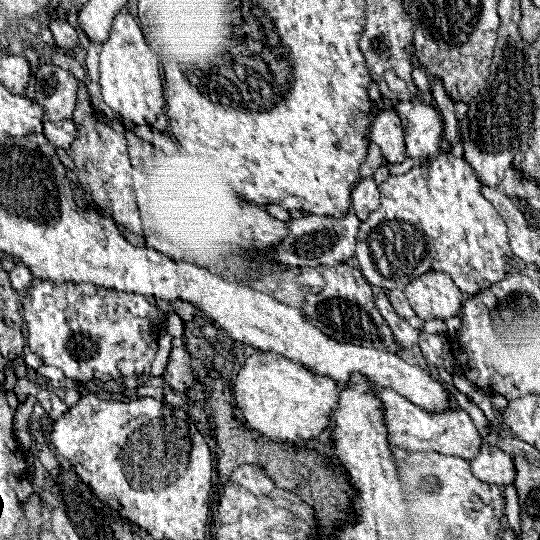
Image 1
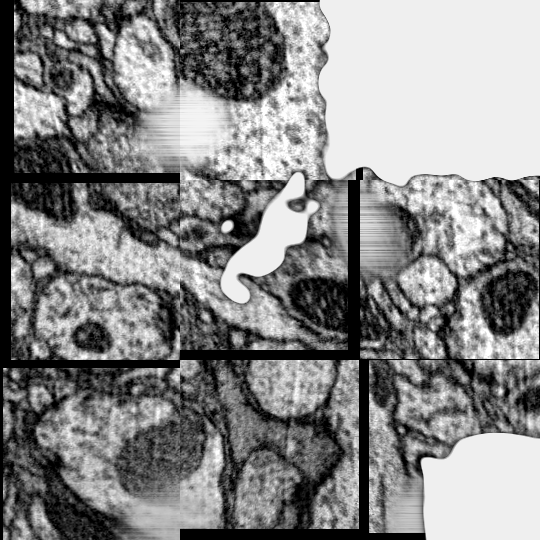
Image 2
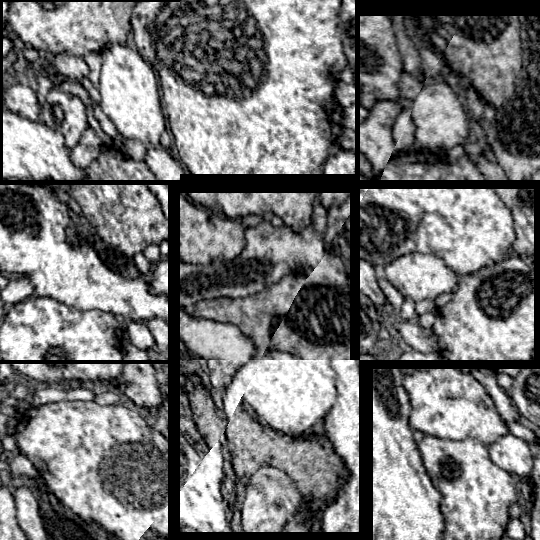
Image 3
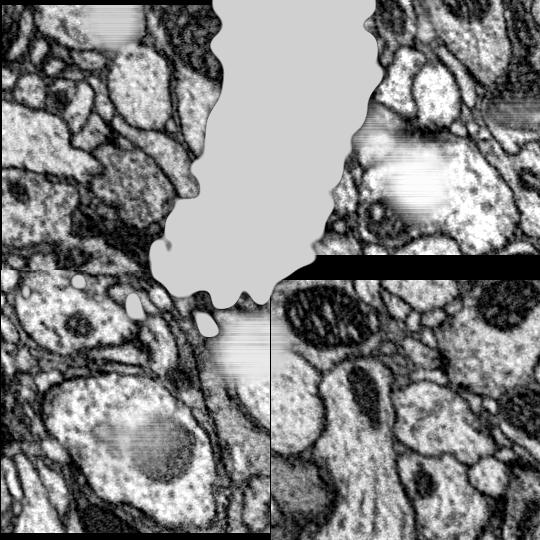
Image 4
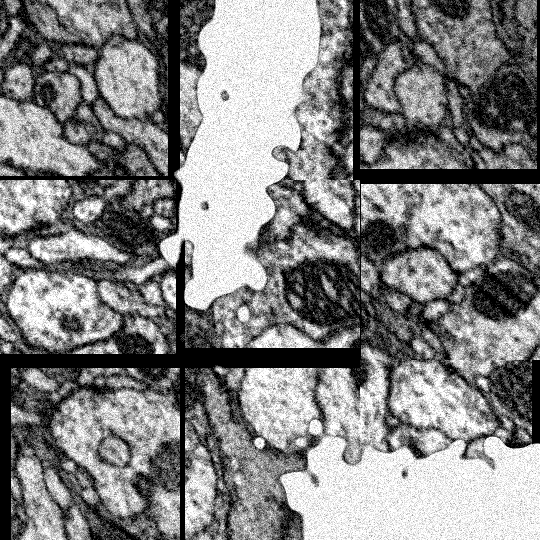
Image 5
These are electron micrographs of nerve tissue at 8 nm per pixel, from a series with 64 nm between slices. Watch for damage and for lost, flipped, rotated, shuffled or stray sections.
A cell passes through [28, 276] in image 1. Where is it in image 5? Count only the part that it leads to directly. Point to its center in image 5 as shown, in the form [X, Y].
[73, 245]

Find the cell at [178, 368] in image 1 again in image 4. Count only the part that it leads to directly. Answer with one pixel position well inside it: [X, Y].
[156, 349]

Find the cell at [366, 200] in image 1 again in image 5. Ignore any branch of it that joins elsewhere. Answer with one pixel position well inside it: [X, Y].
[365, 146]

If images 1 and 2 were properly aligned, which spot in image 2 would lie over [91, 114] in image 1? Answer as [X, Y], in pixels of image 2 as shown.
[107, 107]

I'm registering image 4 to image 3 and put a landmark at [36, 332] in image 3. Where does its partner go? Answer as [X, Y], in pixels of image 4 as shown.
[54, 300]

